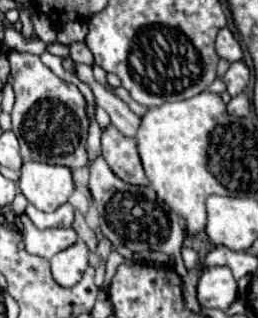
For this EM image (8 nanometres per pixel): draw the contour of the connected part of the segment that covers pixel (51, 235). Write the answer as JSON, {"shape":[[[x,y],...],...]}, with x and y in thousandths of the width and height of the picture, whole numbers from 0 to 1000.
{"shape":[[[81,676],[74,701],[97,783],[120,802],[159,802],[174,814],[198,814],[221,789],[244,789],[252,777],[298,758],[298,733],[283,720],[143,720],[105,676]]]}

